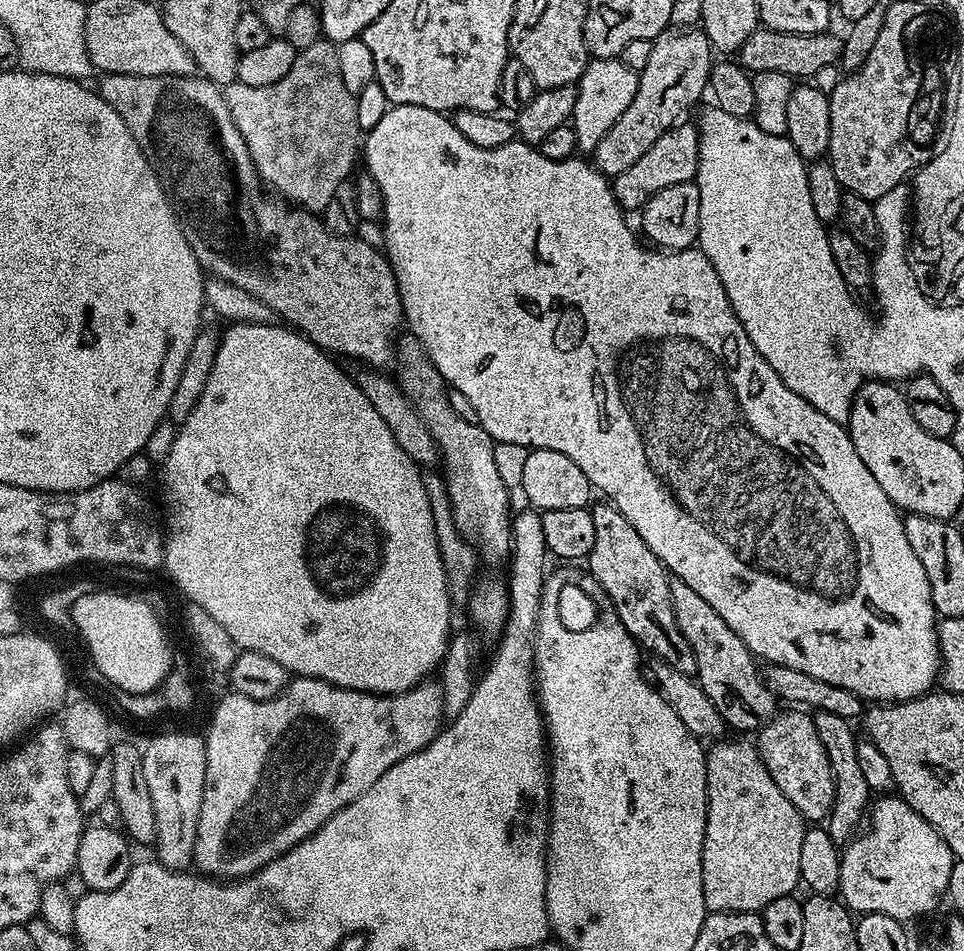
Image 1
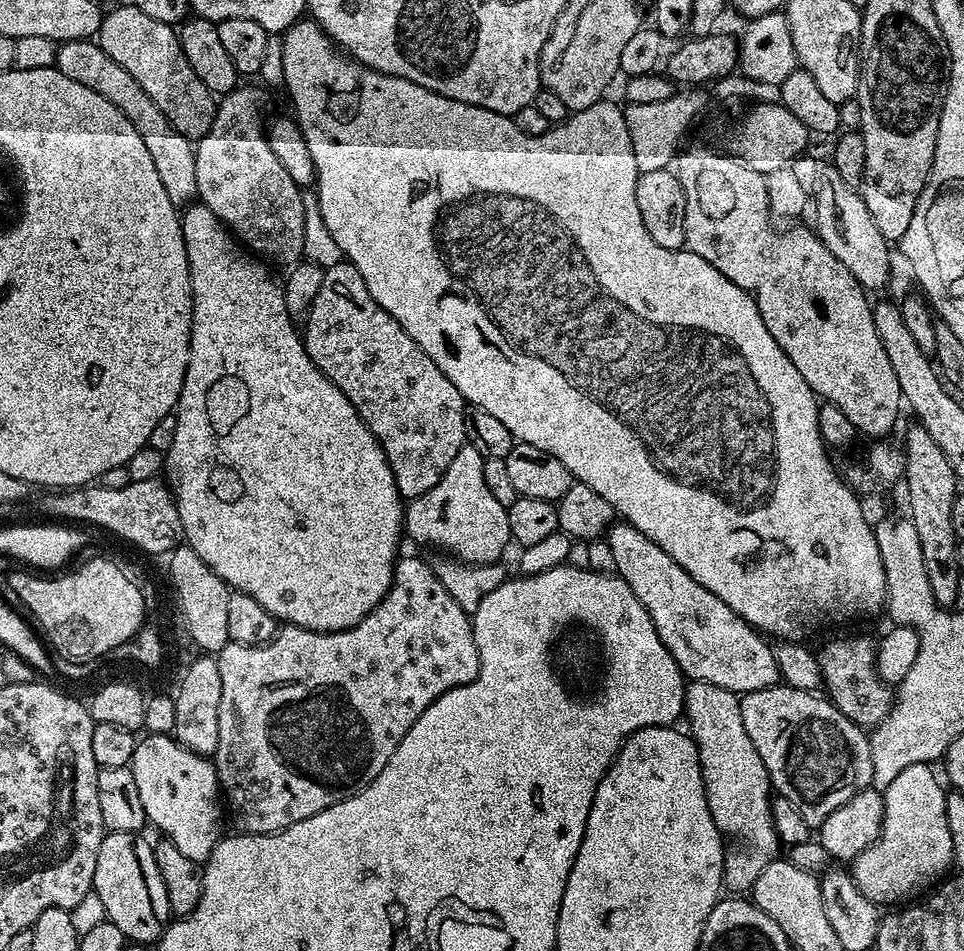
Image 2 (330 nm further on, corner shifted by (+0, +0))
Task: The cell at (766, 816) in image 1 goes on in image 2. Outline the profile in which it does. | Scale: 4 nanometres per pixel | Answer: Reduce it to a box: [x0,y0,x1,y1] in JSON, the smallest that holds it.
[683,680,782,894]

